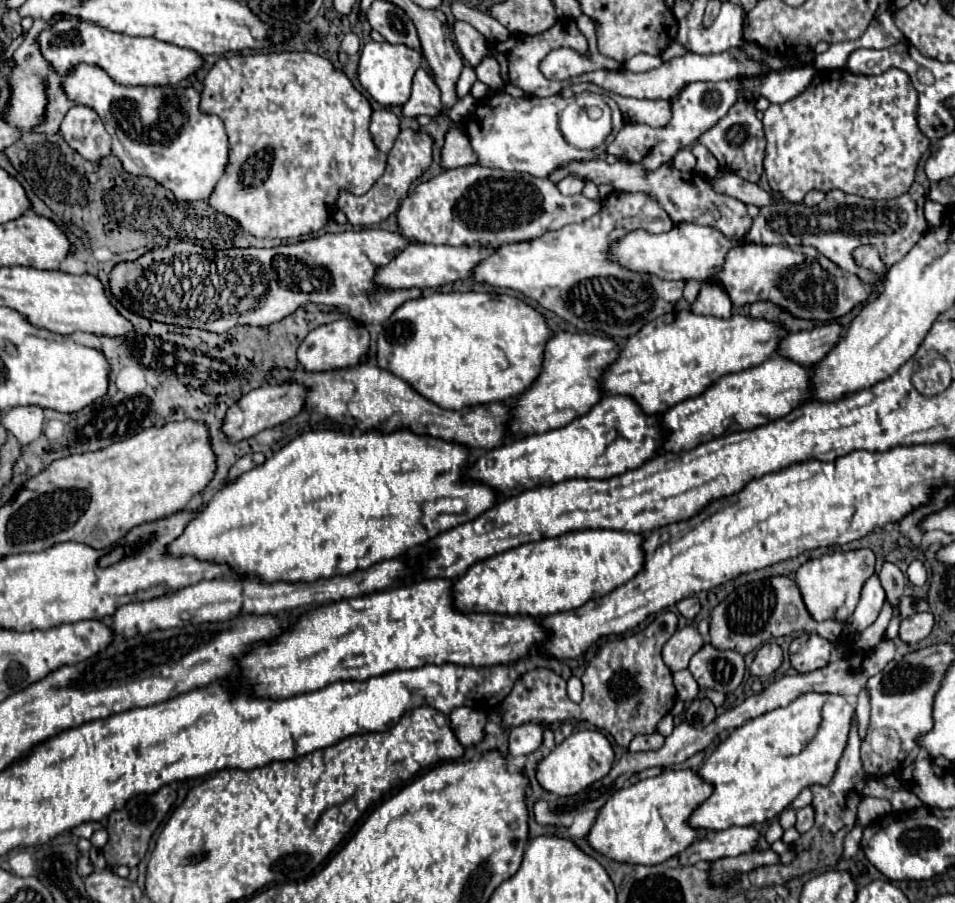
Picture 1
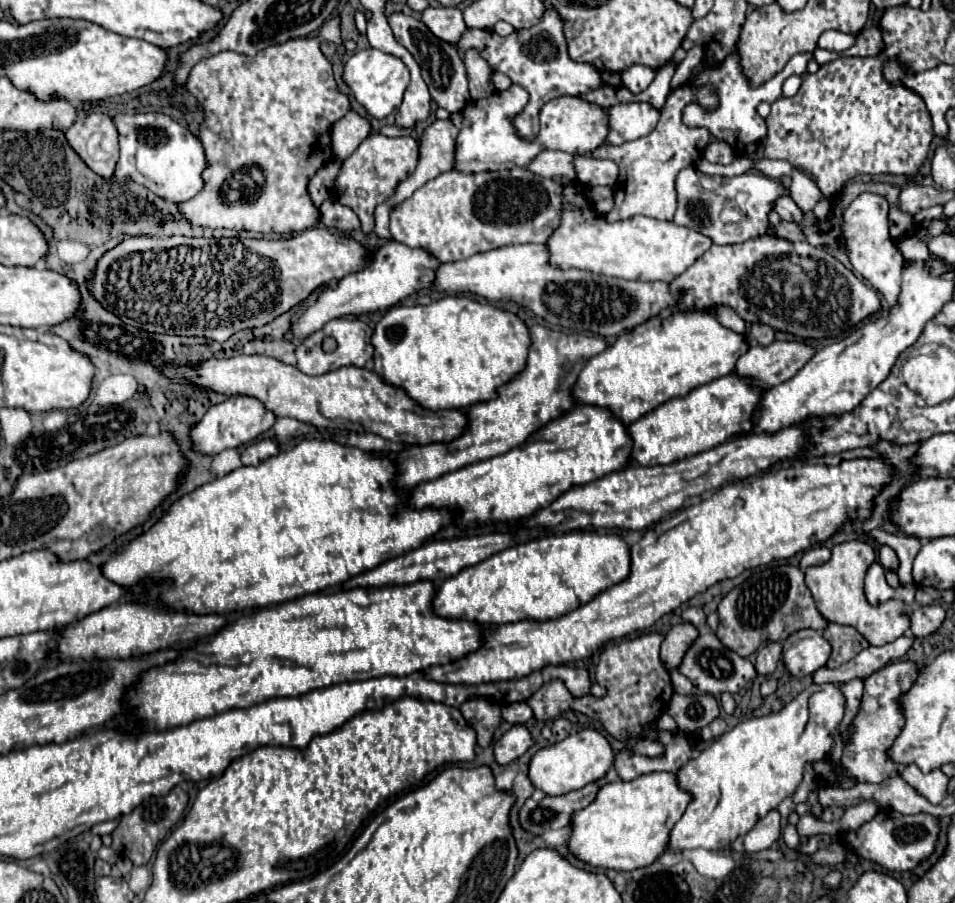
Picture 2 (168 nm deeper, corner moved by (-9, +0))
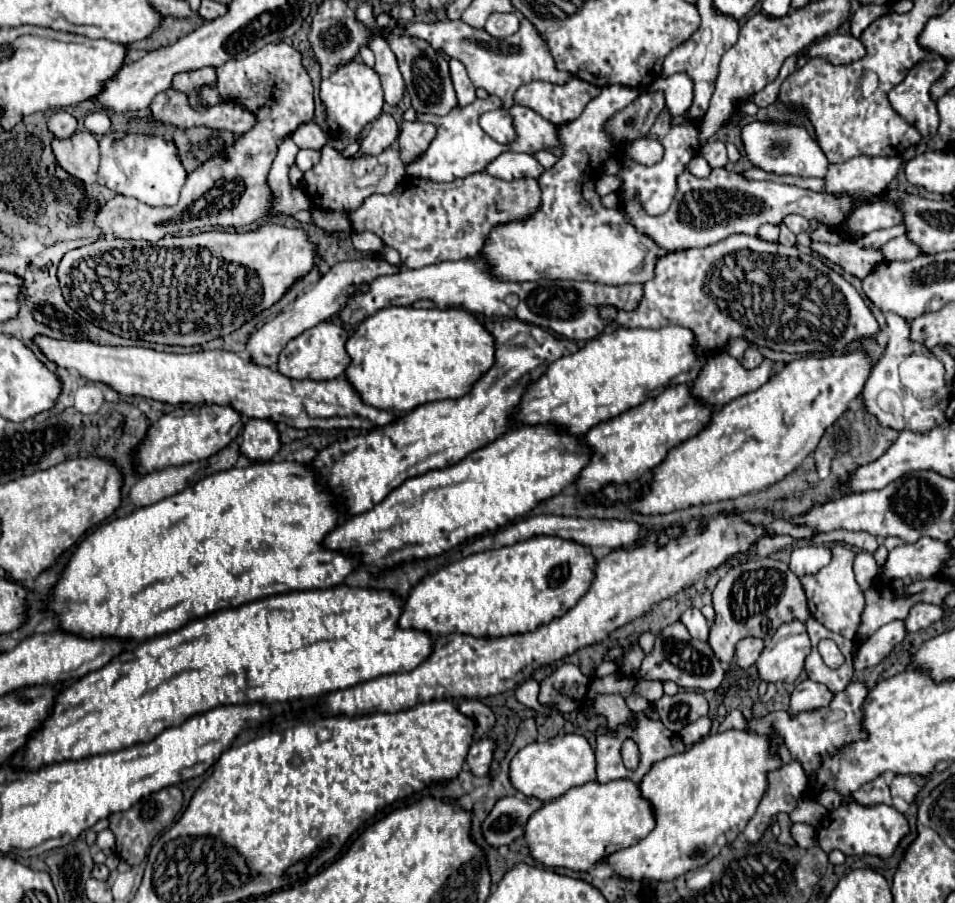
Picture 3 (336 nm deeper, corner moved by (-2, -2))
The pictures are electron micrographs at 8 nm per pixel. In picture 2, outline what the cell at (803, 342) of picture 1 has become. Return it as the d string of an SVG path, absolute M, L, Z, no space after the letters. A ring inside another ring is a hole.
M774 341L766 347L752 345L736 363L736 373L752 377L756 385L770 389L792 379L814 353L814 347L804 341Z

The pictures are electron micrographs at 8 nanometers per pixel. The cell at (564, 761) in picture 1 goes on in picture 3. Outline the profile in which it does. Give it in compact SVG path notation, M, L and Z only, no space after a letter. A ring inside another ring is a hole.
M557 735L549 741L535 741L523 747L509 763L511 785L527 797L551 801L561 797L573 787L585 785L595 779L595 755L583 735Z

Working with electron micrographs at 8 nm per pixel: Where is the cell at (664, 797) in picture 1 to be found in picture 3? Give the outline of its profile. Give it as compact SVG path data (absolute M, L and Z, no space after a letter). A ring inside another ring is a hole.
M617 779L605 785L589 781L537 809L523 827L523 839L529 847L529 855L545 867L581 871L595 867L605 855L641 841L649 835L653 823L653 809L641 799L637 783L627 779Z

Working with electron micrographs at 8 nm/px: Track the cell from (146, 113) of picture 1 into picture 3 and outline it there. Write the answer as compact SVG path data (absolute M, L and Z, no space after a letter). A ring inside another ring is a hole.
M111 133L99 141L101 163L97 183L127 197L135 197L151 207L173 207L179 199L181 187L187 179L185 167L177 157L173 143L161 137L147 137L135 133Z

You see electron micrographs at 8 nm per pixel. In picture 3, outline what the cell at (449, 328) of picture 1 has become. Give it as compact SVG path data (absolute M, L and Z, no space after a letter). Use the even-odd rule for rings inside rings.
M385 307L367 317L345 343L351 363L345 369L345 379L357 391L365 405L389 413L405 413L417 405L441 399L459 399L469 393L469 387L493 365L493 339L481 323L463 309L413 309Z

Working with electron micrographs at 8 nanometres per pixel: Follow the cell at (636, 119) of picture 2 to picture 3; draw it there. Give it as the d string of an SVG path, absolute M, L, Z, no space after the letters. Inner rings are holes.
M603 87L575 121L557 127L561 157L551 169L545 169L537 177L541 187L539 209L527 219L495 225L477 255L487 263L491 277L519 283L543 277L593 281L603 285L645 283L653 277L655 261L667 251L629 225L623 211L605 209L595 191L601 165L609 157L607 149L613 149L613 143L603 131L603 123L609 115L637 99L637 95L639 91L633 87Z

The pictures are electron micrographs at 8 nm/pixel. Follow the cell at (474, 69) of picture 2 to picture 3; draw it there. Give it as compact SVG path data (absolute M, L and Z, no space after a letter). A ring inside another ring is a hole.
M449 59L449 75L453 79L453 87L455 87L455 93L457 93L459 107L473 103L475 101L475 87L469 81L463 63L457 61L457 59Z

